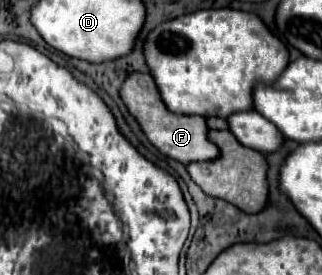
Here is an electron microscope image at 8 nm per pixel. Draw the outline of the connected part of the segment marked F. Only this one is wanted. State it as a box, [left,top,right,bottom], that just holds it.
[122,72,218,164]

